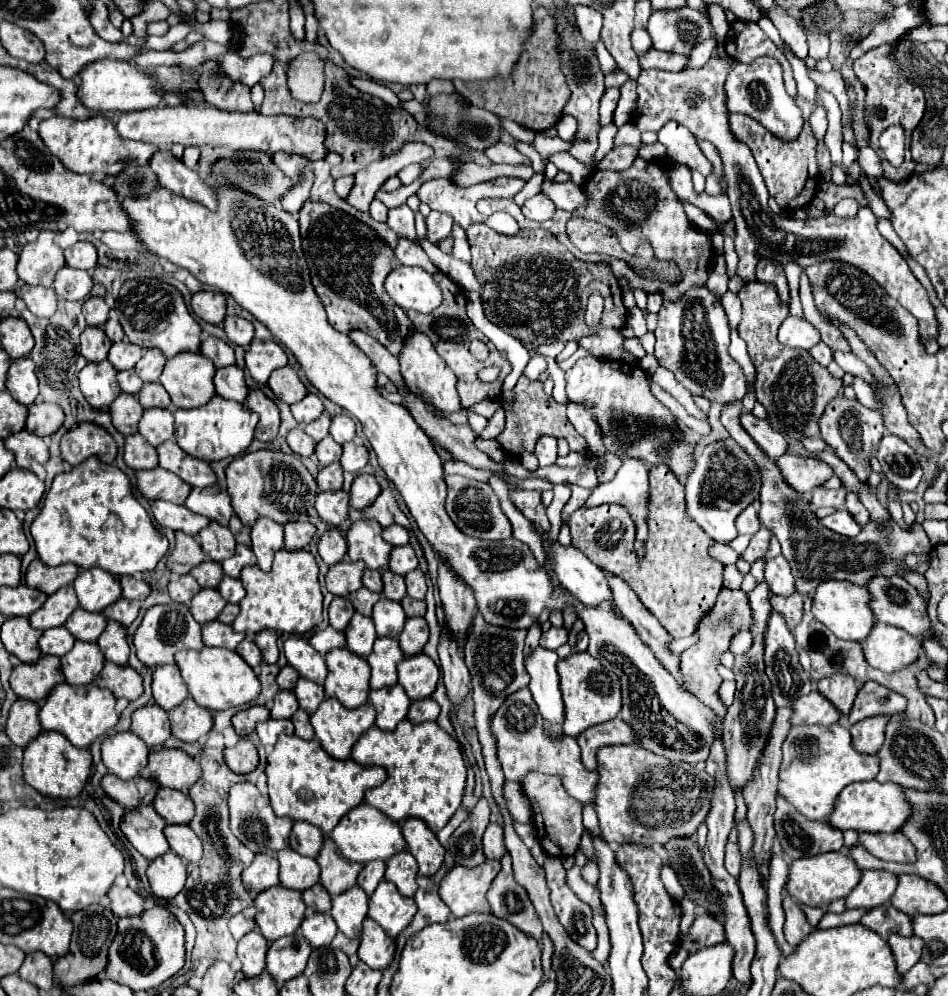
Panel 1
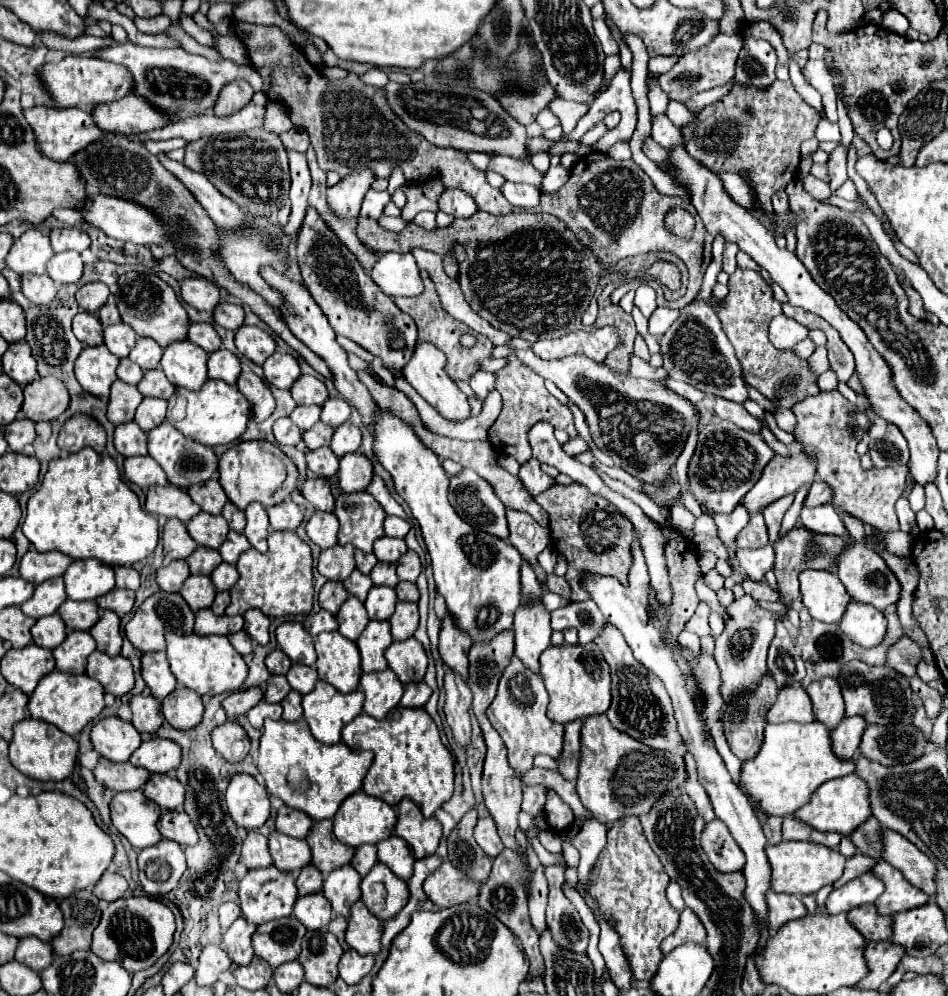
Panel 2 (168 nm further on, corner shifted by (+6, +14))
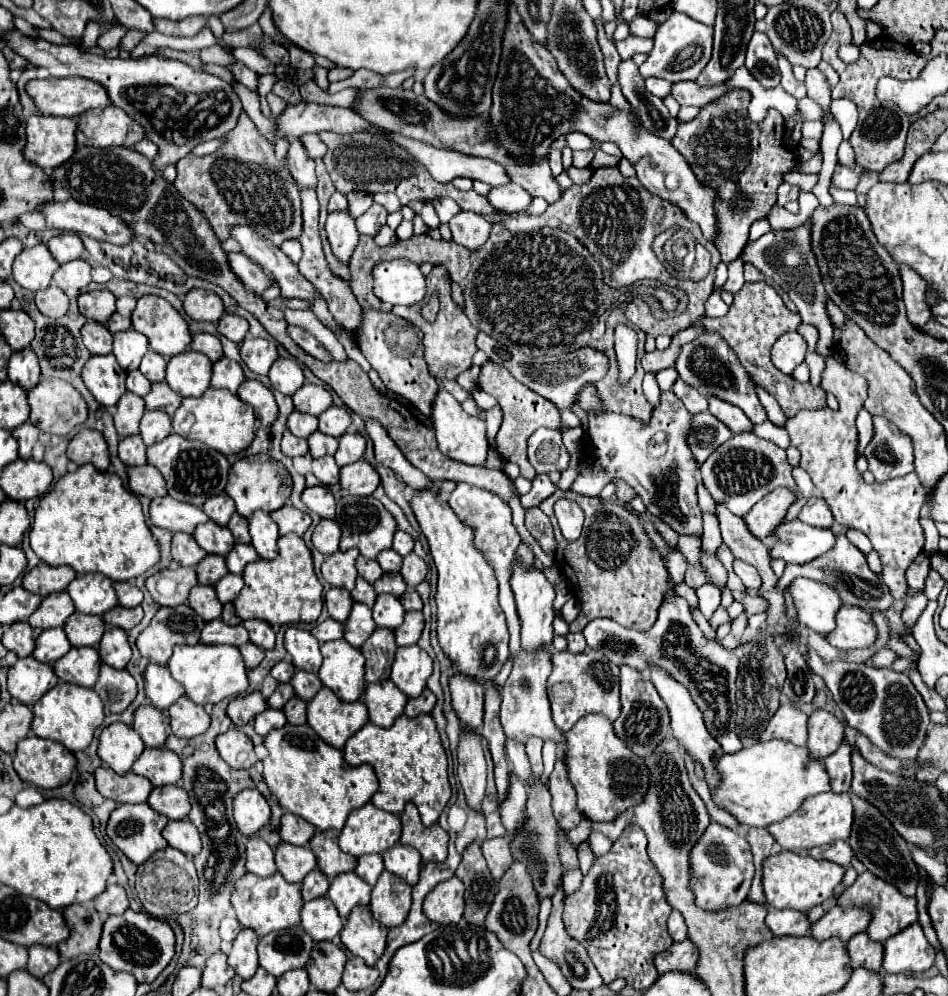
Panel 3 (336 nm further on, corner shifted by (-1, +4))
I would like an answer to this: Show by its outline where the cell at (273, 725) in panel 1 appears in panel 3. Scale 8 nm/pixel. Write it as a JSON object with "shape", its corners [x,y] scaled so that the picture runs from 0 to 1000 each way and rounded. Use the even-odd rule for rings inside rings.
{"shape":[[[282,710],[277,716],[269,718],[269,722],[267,722],[269,734],[271,734],[275,740],[280,740],[280,738],[282,738],[284,734],[288,734],[288,732],[299,730],[301,726],[303,726],[301,716],[299,716],[299,714],[292,714],[292,712],[286,712],[286,710]]]}

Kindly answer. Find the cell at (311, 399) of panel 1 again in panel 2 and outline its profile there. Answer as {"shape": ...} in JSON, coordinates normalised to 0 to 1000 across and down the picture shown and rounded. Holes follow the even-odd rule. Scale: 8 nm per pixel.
{"shape":[[[316,377],[310,383],[306,395],[314,407],[340,407],[346,401],[342,385],[329,377]]]}

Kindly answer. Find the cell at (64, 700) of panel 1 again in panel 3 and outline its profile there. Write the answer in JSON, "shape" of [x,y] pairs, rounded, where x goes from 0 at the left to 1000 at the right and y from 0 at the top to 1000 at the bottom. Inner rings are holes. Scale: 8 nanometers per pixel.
{"shape":[[[60,686],[54,694],[50,694],[35,710],[35,736],[45,742],[54,742],[71,750],[73,754],[85,754],[92,752],[98,744],[100,734],[109,726],[109,704],[104,698],[100,698],[98,692],[83,690],[83,688],[71,688],[71,686]]]}

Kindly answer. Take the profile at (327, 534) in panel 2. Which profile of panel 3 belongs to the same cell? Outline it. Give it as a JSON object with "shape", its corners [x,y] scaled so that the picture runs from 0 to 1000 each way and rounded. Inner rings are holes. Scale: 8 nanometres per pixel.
{"shape":[[[339,521],[330,533],[330,547],[341,557],[351,557],[353,553],[358,553],[358,539],[358,527],[349,521]]]}

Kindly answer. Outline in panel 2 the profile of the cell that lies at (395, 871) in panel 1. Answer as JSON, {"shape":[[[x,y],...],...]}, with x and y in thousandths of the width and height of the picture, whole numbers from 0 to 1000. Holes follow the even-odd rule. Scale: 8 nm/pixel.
{"shape":[[[418,838],[399,846],[399,864],[409,868],[426,885],[435,881],[435,852],[430,852],[430,846]]]}

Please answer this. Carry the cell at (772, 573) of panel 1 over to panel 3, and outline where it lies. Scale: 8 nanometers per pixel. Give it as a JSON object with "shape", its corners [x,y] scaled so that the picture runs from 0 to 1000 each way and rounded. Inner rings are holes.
{"shape":[[[775,561],[773,563],[773,573],[784,583],[786,589],[790,589],[790,591],[801,591],[803,589],[803,581],[801,581],[801,575],[796,573],[796,569],[792,569],[792,567]]]}

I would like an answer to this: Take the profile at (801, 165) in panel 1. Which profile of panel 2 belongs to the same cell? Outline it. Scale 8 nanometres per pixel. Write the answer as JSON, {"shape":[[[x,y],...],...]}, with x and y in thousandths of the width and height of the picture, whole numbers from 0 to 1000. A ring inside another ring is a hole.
{"shape":[[[816,81],[808,91],[774,85],[757,103],[734,113],[730,128],[719,130],[724,152],[749,172],[789,172],[804,208],[814,210],[814,196],[840,180],[844,166],[844,146],[857,140],[865,115],[838,89],[835,81]]]}

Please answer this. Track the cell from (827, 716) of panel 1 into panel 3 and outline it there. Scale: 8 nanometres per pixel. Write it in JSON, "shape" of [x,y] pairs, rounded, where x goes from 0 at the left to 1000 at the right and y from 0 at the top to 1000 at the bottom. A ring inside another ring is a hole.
{"shape":[[[828,704],[828,708],[820,712],[820,716],[813,720],[807,734],[801,738],[801,744],[813,744],[813,742],[826,742],[839,746],[841,750],[849,750],[851,718],[843,714],[839,708]]]}

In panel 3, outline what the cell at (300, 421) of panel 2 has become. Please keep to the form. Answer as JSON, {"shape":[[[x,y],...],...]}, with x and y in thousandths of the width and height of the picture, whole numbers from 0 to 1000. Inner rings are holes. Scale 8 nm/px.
{"shape":[[[309,413],[309,415],[303,419],[303,431],[305,431],[311,439],[324,441],[330,433],[334,433],[334,419],[324,417],[324,415],[313,415],[313,413]]]}

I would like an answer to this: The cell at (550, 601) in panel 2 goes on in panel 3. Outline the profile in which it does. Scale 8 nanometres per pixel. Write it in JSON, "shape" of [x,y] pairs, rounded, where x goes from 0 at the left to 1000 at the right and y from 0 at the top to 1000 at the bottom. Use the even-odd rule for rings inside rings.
{"shape":[[[604,599],[604,601],[600,601],[596,607],[594,607],[594,611],[592,611],[592,615],[594,615],[594,619],[596,619],[596,623],[604,623],[604,621],[609,621],[609,617],[611,617],[611,613],[613,613],[613,609],[611,609],[611,603]]]}

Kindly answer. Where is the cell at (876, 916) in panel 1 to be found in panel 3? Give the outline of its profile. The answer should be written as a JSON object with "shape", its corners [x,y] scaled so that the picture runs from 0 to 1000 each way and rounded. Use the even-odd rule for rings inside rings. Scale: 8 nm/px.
{"shape":[[[906,937],[893,945],[893,957],[898,963],[898,973],[912,971],[917,975],[927,977],[931,965],[931,949],[919,945],[915,937]]]}

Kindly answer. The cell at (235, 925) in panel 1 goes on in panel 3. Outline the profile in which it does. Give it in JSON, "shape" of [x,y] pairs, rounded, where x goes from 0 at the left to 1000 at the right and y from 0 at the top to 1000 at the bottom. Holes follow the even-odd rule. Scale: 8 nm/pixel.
{"shape":[[[242,919],[242,921],[237,921],[237,923],[233,925],[233,931],[231,931],[233,943],[237,943],[237,945],[244,947],[244,945],[250,941],[252,935],[254,935],[254,929],[252,929],[252,925],[250,925],[246,919]]]}

